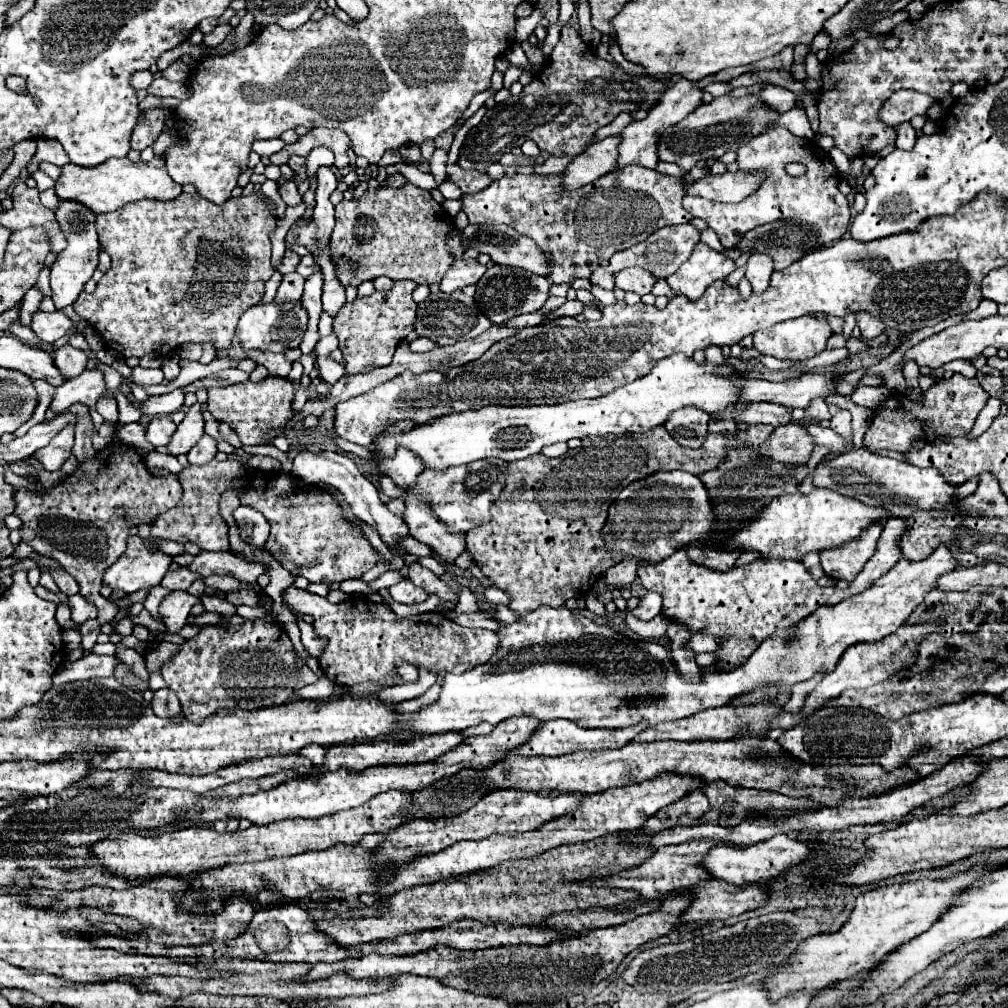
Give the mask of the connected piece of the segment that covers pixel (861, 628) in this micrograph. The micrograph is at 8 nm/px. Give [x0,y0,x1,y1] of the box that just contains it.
[400,546,958,734]

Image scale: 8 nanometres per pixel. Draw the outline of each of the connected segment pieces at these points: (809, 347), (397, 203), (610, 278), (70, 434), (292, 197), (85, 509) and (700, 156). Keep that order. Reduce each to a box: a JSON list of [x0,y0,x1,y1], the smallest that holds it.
[[754,316,832,360],[330,180,454,288],[590,224,700,290],[34,424,74,472],[278,181,302,207],[14,442,182,624],[658,96,778,172]]

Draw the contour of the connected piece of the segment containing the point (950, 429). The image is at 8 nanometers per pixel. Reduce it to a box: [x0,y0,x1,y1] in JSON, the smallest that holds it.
[864,374,990,452]

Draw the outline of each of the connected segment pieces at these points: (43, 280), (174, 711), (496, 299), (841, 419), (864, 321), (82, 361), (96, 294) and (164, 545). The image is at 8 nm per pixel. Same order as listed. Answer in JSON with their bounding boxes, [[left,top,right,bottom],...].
[[36,267,52,296],[151,688,180,718],[474,264,550,324],[830,408,852,438],[854,312,884,340],[54,344,88,380],[74,194,292,378],[153,538,185,556]]

